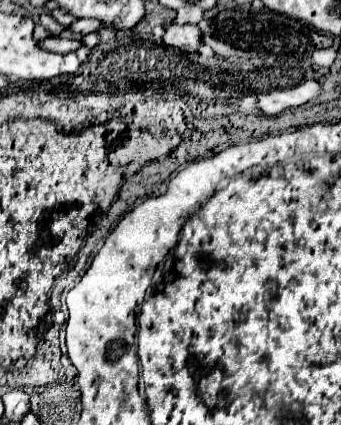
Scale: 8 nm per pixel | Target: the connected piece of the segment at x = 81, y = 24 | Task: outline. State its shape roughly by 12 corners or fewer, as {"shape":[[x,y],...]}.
{"shape":[[81,18],[73,26],[73,32],[83,36],[99,30],[103,22]]}

